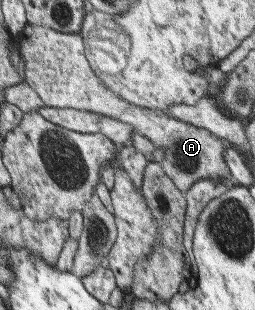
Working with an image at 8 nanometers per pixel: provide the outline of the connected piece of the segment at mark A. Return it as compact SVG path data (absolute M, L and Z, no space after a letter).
M29 23L17 35L16 45L24 60L22 73L46 106L92 112L134 125L135 132L151 139L163 151L165 160L161 165L181 191L186 192L204 179L219 180L230 186L238 185L224 162L224 151L229 146L228 143L202 127L167 115L166 111L135 106L117 97L101 83L101 79L91 69L80 34L55 31L47 26Z

